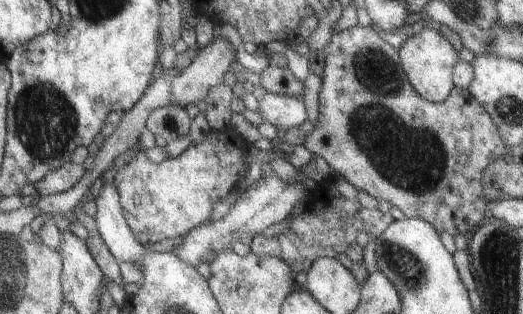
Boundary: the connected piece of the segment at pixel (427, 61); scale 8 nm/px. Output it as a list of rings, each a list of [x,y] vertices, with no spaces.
[[[429,23],[420,32],[412,35],[400,47],[401,59],[413,82],[414,90],[422,95],[422,98],[429,99],[430,102],[444,102],[456,88],[453,78],[453,70],[458,62],[458,52],[456,48],[438,32],[437,25]]]

